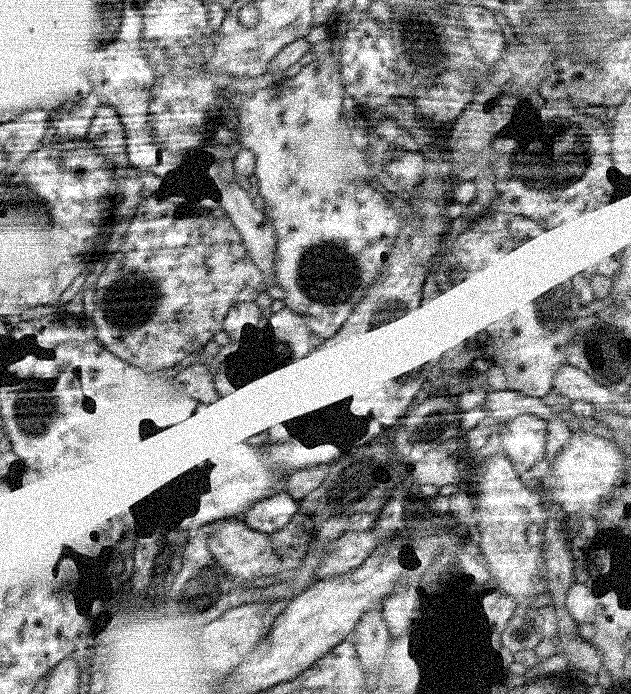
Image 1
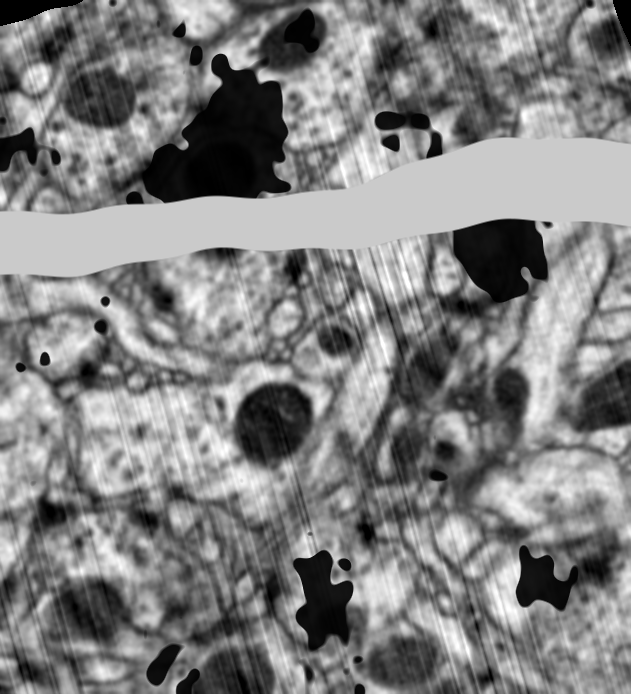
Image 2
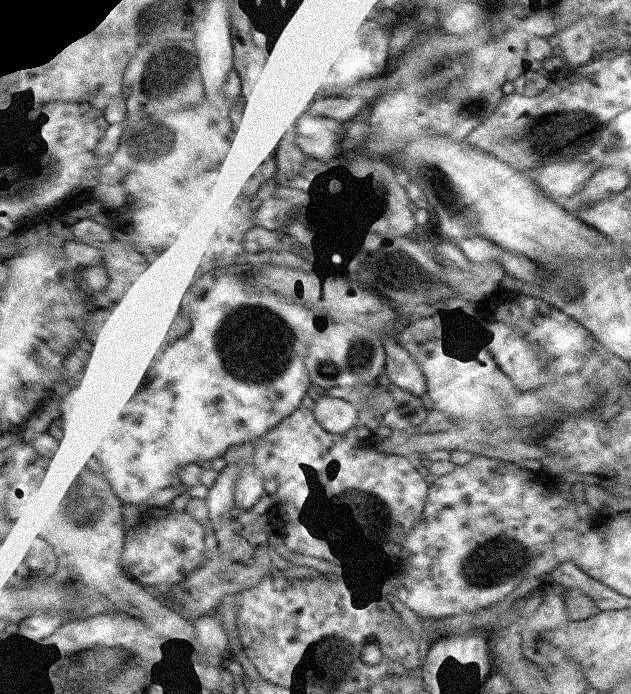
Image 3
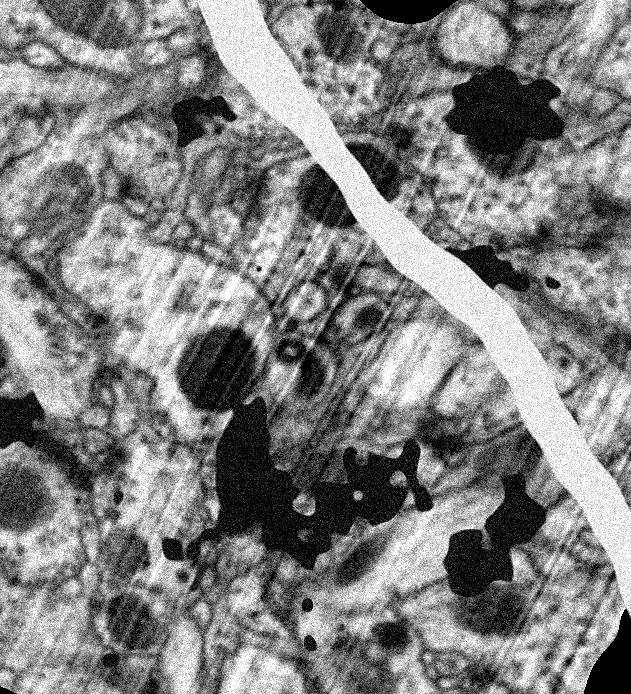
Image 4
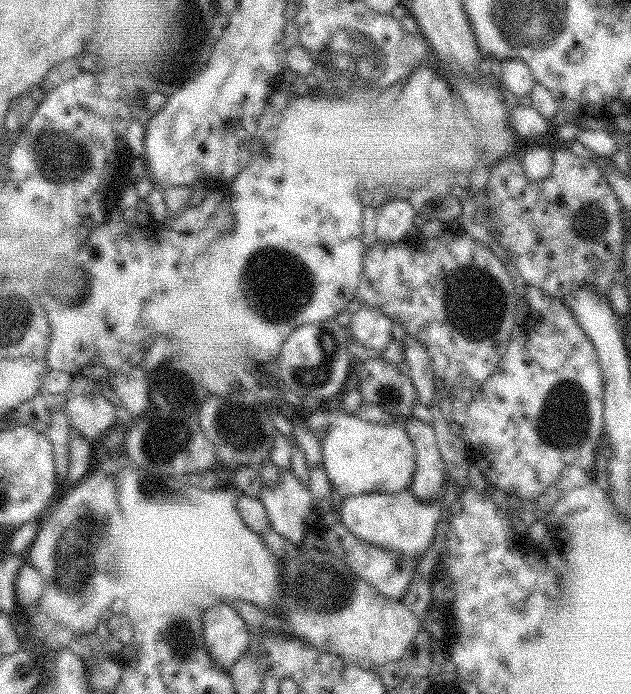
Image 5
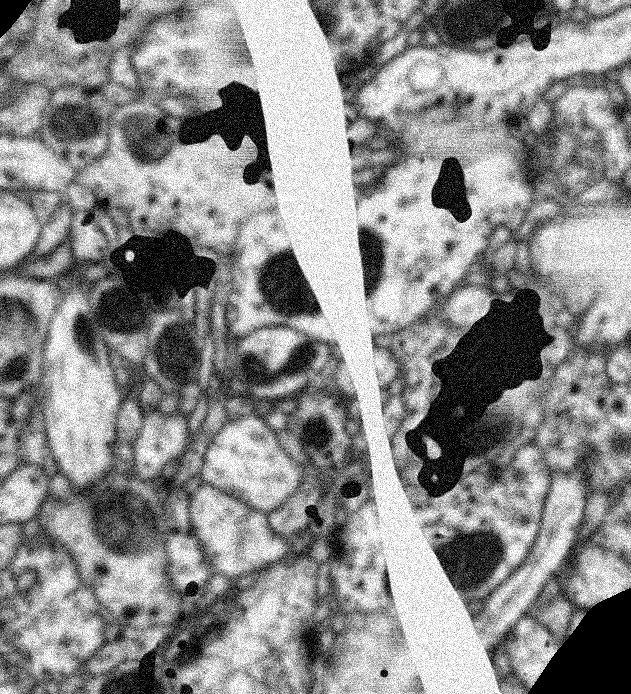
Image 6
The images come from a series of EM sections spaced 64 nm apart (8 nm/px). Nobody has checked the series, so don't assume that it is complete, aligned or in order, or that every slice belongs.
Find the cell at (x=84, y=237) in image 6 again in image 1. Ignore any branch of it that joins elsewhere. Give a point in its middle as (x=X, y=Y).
(x=523, y=436)

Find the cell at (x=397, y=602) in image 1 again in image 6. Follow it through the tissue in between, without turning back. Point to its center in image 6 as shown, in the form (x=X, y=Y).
(x=19, y=496)

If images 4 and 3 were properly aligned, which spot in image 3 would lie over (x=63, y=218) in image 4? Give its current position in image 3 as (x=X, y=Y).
(x=86, y=481)

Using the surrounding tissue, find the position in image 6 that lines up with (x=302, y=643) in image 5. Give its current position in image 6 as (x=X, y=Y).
(x=74, y=555)

